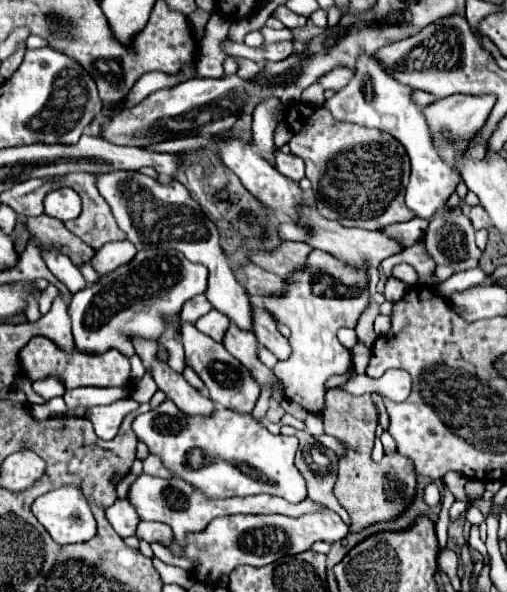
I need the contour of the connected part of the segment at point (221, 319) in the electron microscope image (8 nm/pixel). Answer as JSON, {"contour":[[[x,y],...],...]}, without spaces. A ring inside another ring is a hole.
{"contour":[[[211,309],[207,315],[203,315],[203,319],[199,319],[199,331],[207,333],[209,337],[213,337],[215,341],[223,341],[227,327],[231,325],[231,319],[223,313],[219,313],[217,309]]]}

